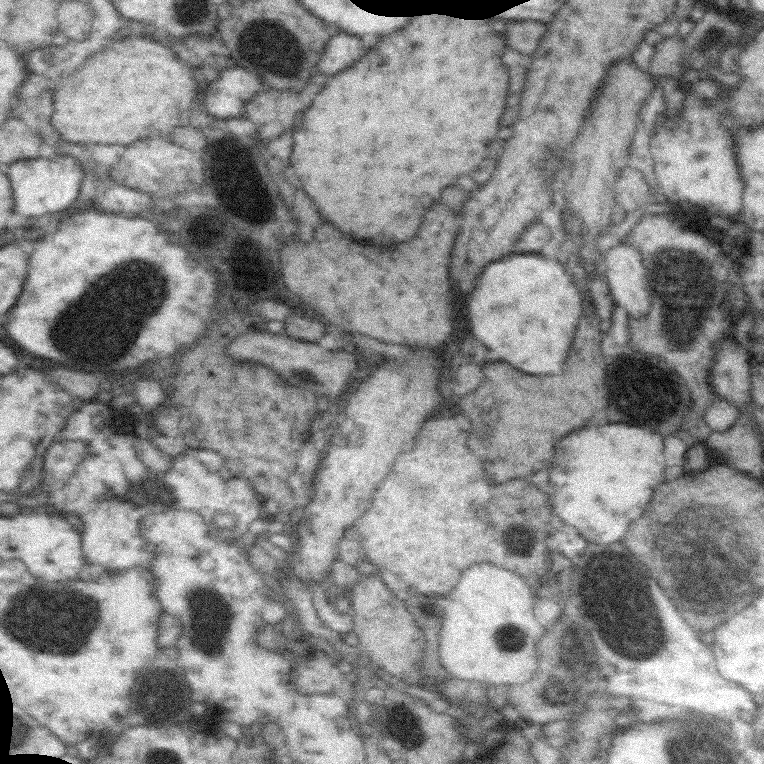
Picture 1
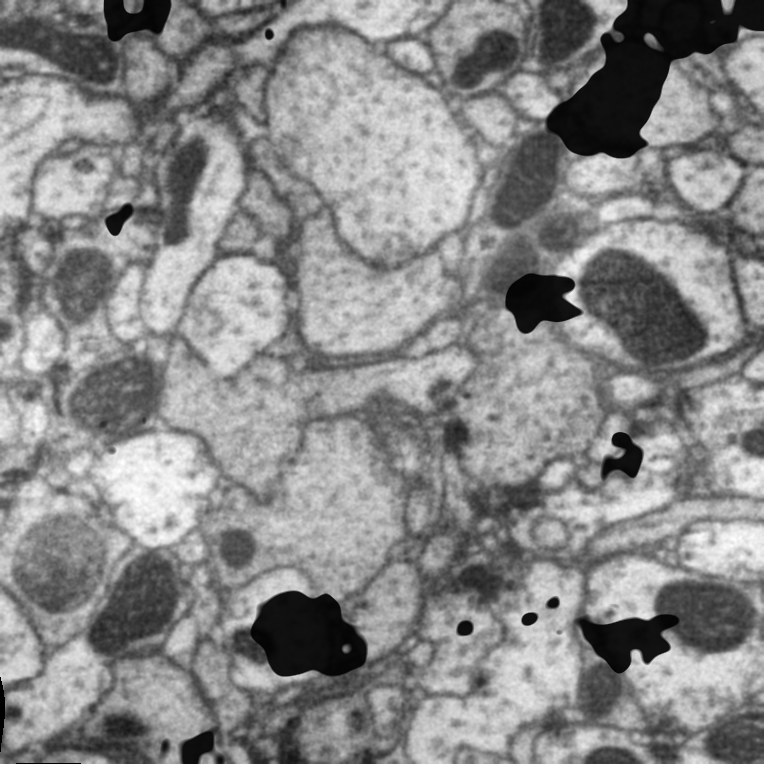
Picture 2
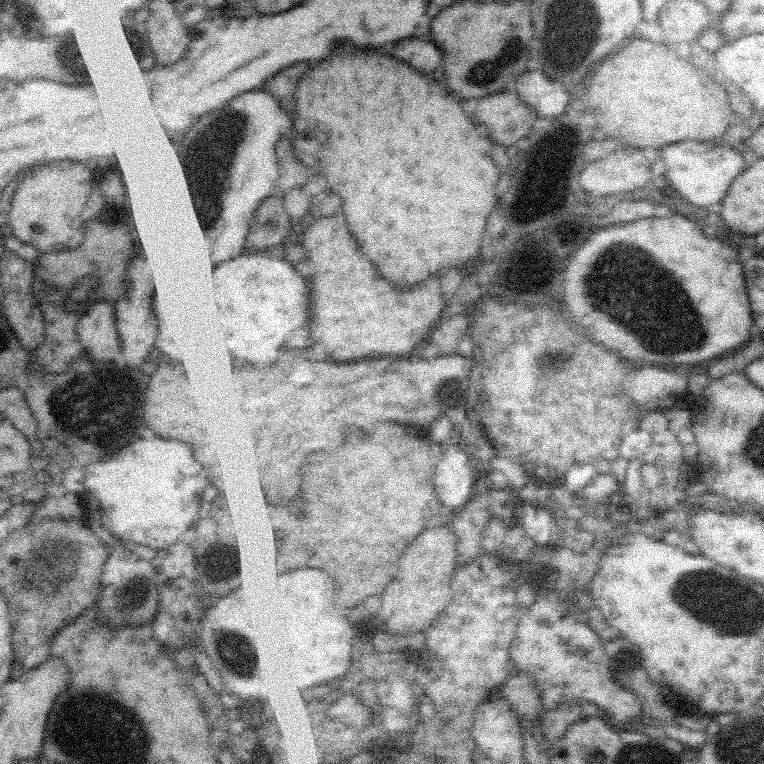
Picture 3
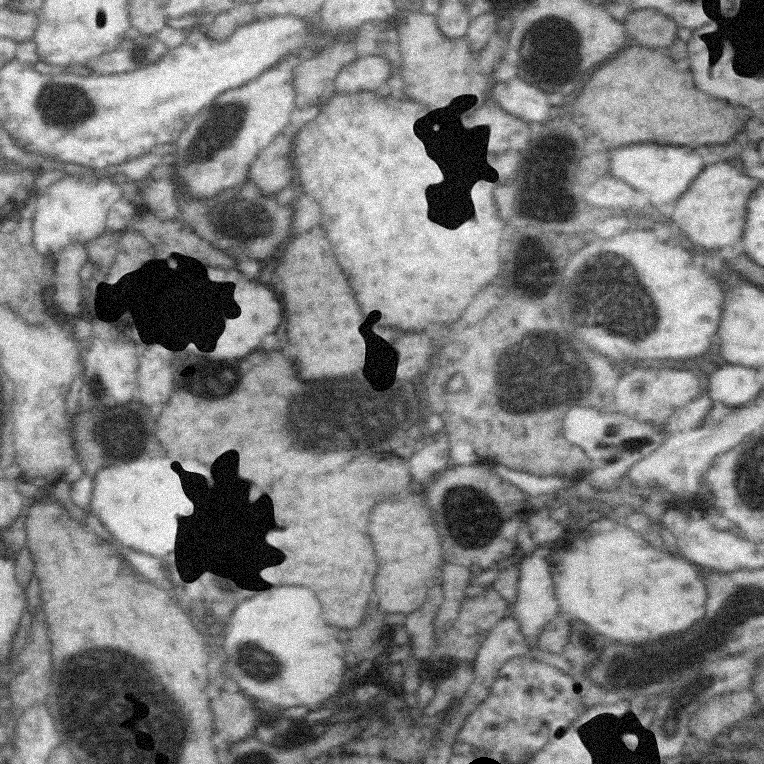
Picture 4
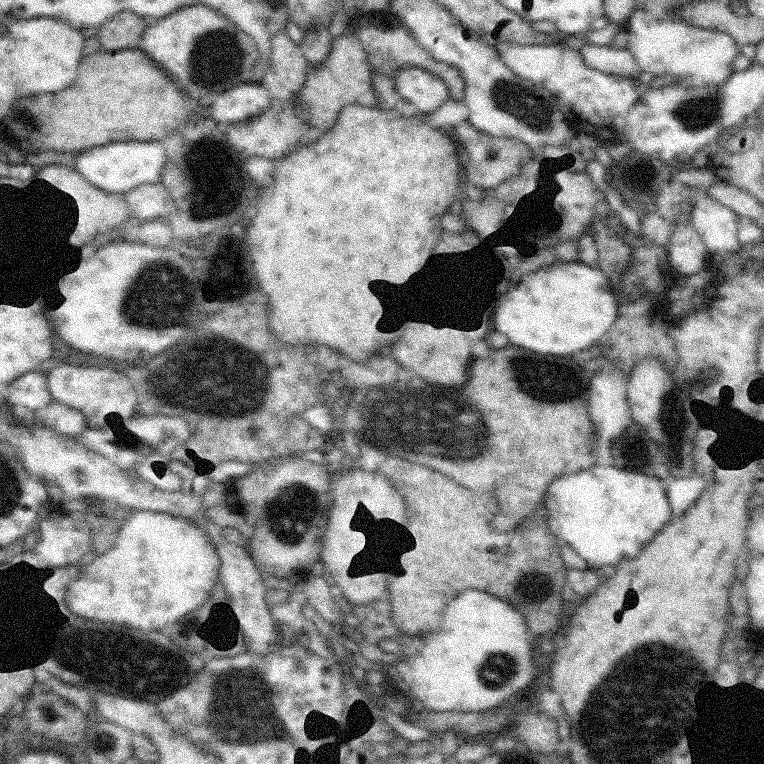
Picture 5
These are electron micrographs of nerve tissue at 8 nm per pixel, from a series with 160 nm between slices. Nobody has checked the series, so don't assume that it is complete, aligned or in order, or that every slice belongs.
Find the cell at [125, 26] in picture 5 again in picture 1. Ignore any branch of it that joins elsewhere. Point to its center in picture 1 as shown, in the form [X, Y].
[74, 19]

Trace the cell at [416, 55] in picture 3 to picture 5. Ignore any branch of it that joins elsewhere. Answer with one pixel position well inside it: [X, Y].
[420, 88]

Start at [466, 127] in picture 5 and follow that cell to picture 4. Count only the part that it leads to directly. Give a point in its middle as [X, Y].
[272, 171]

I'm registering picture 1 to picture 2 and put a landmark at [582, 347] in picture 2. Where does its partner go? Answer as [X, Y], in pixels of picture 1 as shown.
[181, 347]

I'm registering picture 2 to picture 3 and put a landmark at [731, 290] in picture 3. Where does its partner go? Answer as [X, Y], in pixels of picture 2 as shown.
[716, 294]

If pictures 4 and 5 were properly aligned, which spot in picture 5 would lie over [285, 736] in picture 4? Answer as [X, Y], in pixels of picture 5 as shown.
[478, 736]

